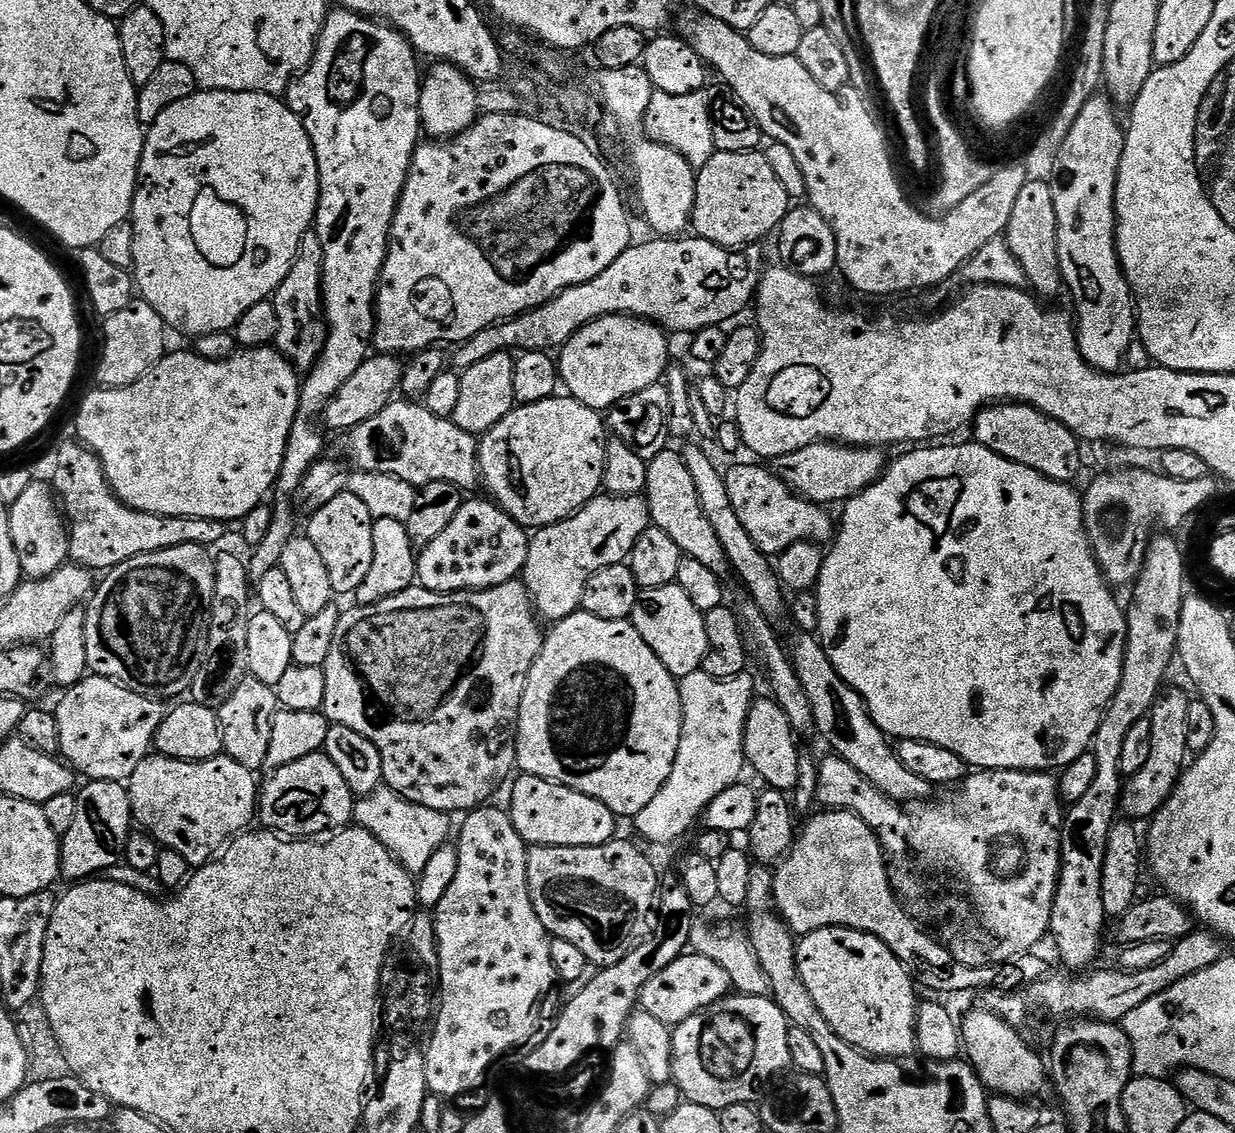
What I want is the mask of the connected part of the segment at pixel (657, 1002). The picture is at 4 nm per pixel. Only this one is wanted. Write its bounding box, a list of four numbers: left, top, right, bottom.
[639,954,732,1026]

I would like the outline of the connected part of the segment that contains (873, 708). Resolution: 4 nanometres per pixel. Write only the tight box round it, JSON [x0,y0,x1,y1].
[814,442,1128,772]

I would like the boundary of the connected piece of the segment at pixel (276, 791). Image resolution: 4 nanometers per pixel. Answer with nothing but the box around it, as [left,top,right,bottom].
[258,752,354,838]

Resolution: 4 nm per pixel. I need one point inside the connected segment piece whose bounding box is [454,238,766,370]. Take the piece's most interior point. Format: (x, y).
(691, 286)

